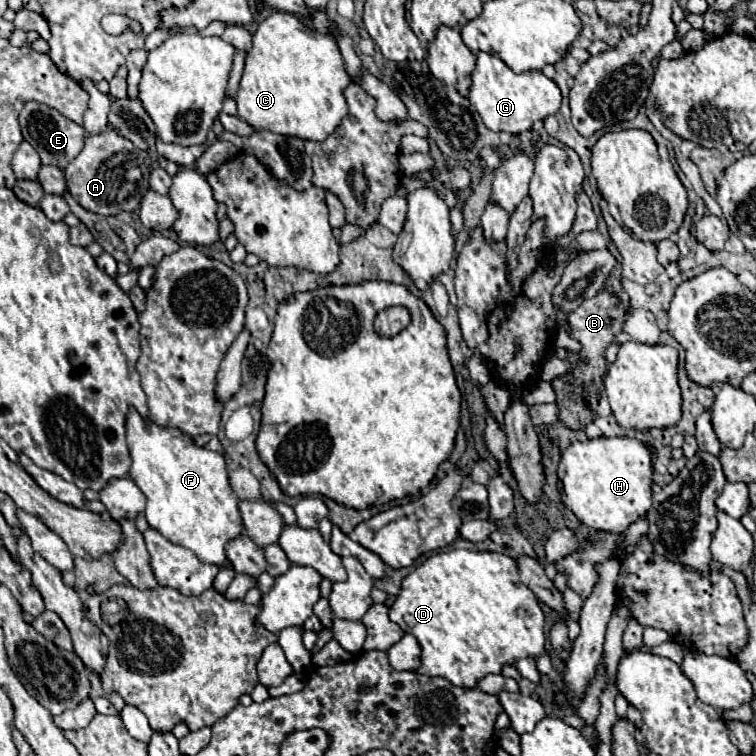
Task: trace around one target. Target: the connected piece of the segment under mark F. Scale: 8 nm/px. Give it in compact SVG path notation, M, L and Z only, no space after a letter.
M130 409L128 421L126 421L126 433L128 433L128 449L132 457L130 477L138 485L138 489L146 495L146 521L152 529L162 533L170 543L188 547L196 553L196 557L202 563L218 565L218 567L232 567L226 557L226 545L228 541L242 535L242 519L238 511L238 497L232 493L228 483L228 471L224 457L216 451L210 451L206 447L196 447L192 443L192 437L178 429L164 429L154 423L144 423L144 419Z

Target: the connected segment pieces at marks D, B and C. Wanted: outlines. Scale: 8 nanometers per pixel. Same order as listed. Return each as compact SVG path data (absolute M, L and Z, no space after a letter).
M452 549L452 551L440 551L434 553L432 557L426 559L426 563L422 563L418 569L414 569L404 581L402 581L402 591L396 597L394 605L390 607L390 619L394 623L398 623L406 633L412 633L418 643L422 645L422 667L418 669L418 673L430 675L430 677L442 677L448 679L450 683L454 683L456 687L464 687L464 689L474 689L478 685L478 681L482 677L486 677L488 673L502 673L502 669L506 665L516 665L520 659L524 657L532 657L538 659L540 655L544 655L544 645L546 645L546 633L544 633L544 613L540 609L540 603L536 599L536 595L532 593L530 587L526 587L520 581L518 575L518 563L516 559L502 555L502 553L488 553L488 551L466 551L466 549Z
M600 289L592 299L586 299L578 309L568 313L568 325L570 325L570 337L576 339L578 343L582 343L582 351L580 353L570 353L568 351L568 361L572 363L572 371L568 371L566 375L560 375L552 381L554 393L556 393L556 405L560 409L558 413L558 421L564 423L568 429L578 431L578 429L586 429L588 423L592 423L598 413L598 399L600 399L600 391L602 391L602 379L606 373L606 349L608 345L614 341L614 337L618 333L622 333L626 319L630 317L630 309L624 307L622 299L606 289Z
M282 11L266 17L252 35L252 41L254 45L246 55L246 67L236 95L238 117L250 123L254 129L268 129L286 137L298 137L304 141L326 139L348 115L344 89L352 81L344 69L344 59L336 41L330 39L330 35L314 35L314 31L306 27L296 15Z

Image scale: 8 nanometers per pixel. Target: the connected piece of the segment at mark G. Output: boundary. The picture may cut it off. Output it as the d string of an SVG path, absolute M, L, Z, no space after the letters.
M478 53L476 71L472 75L470 87L470 103L480 113L484 125L492 131L508 131L508 133L524 133L532 129L534 121L544 121L548 115L554 115L560 109L560 89L558 85L548 79L542 71L528 71L528 73L514 73L500 57L490 53Z

